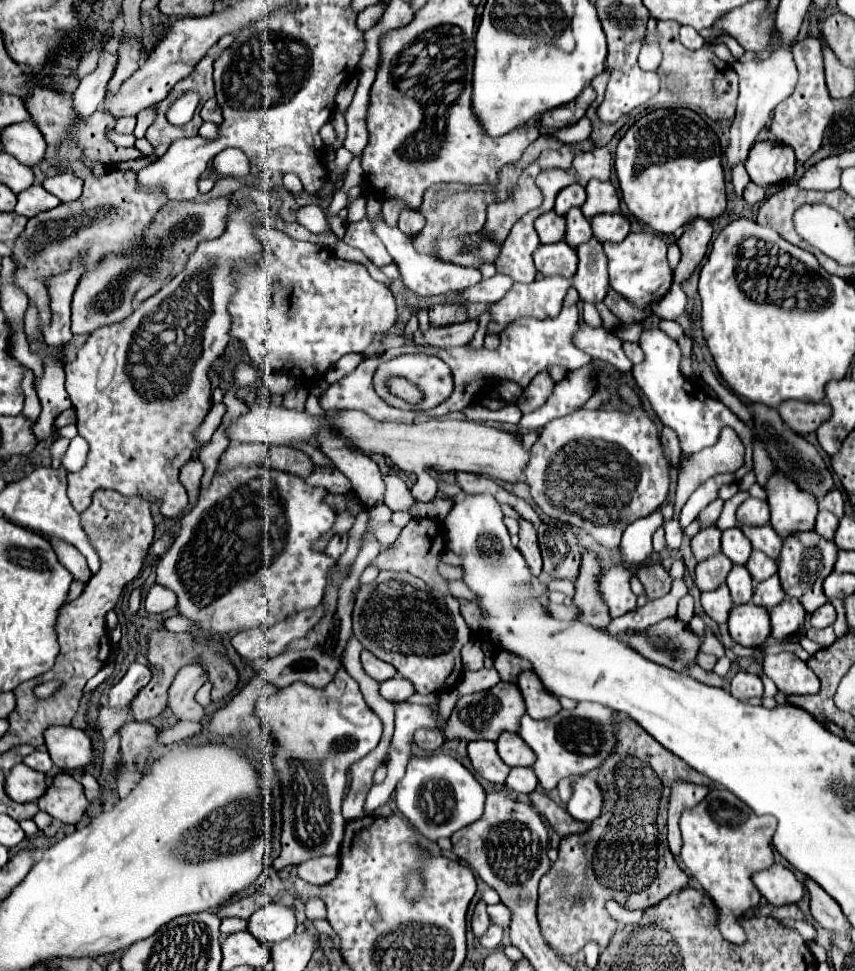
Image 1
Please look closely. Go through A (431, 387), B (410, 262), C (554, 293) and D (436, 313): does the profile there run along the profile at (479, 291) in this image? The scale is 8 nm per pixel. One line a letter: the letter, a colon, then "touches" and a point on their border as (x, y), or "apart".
A: apart
B: touches (468, 286)
C: touches (504, 294)
D: touches (456, 304)

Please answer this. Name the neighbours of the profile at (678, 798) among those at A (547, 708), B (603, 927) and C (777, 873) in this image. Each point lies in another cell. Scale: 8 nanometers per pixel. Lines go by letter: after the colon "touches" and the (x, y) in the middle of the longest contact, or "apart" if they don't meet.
A: apart
B: touches (668, 805)
C: apart

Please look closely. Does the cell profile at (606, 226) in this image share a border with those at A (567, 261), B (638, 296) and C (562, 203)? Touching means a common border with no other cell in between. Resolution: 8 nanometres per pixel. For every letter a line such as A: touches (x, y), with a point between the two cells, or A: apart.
A: apart
B: touches (618, 241)
C: apart

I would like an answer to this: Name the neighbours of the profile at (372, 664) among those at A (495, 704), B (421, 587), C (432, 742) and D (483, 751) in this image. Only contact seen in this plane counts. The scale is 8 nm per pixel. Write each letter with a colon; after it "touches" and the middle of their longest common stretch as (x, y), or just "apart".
A: apart
B: touches (381, 660)
C: apart
D: apart

